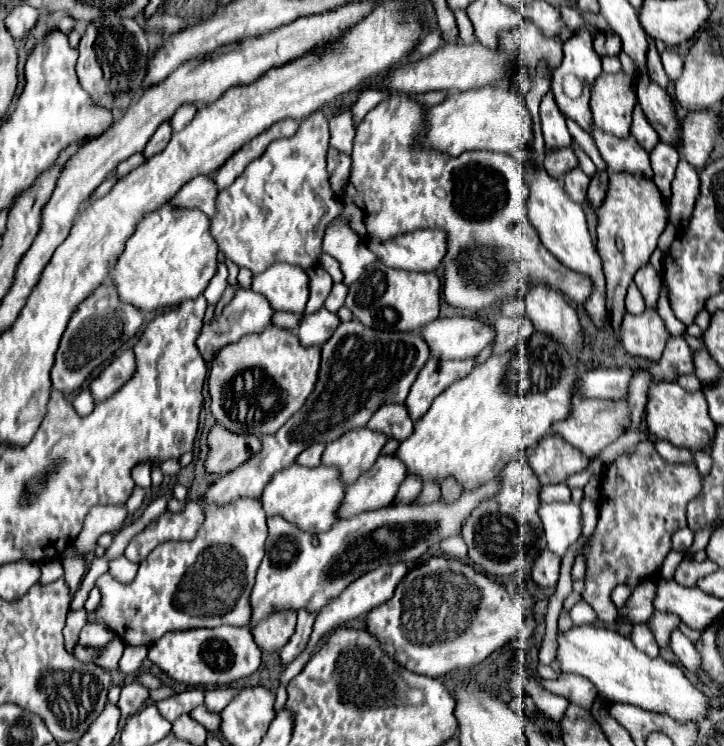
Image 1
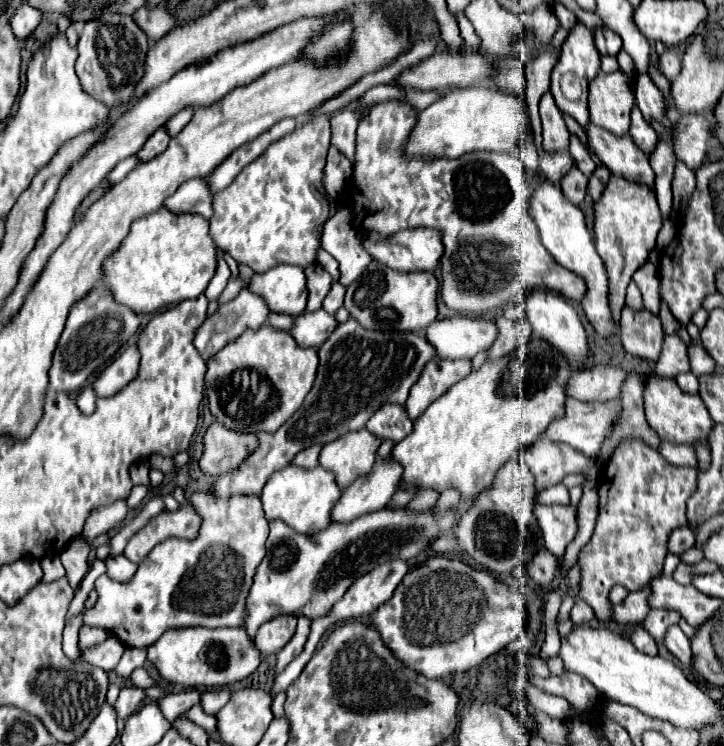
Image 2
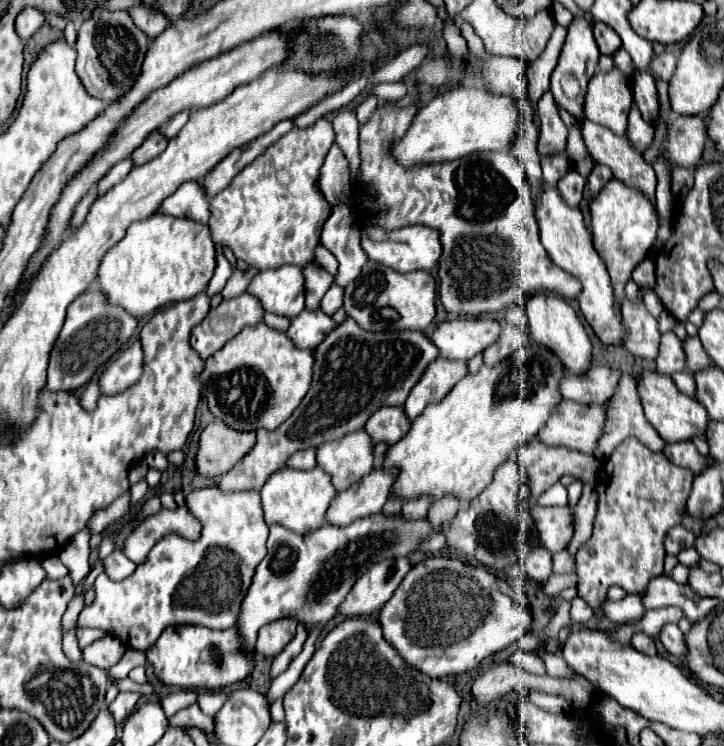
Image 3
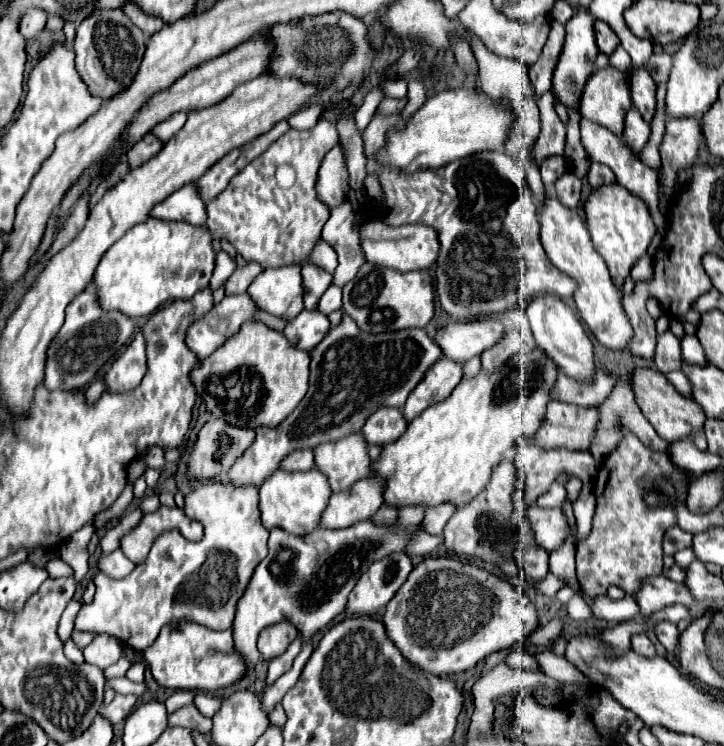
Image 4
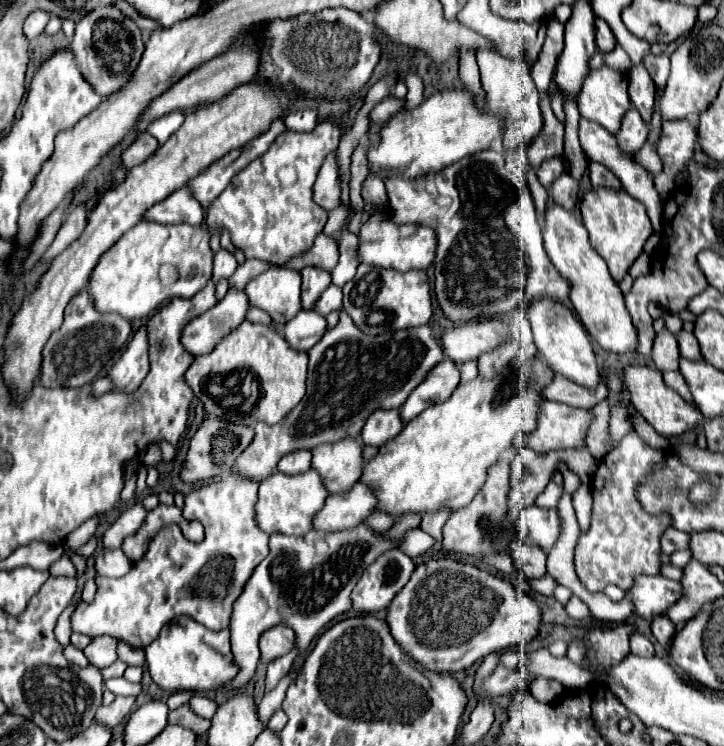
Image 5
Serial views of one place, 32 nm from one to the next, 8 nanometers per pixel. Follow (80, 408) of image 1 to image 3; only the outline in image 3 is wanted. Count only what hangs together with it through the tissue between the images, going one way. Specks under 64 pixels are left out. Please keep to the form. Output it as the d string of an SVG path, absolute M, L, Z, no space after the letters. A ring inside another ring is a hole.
M90 382L90 384L84 388L80 402L82 402L82 406L84 406L86 410L94 410L98 398L100 398L100 386L98 386L98 382Z

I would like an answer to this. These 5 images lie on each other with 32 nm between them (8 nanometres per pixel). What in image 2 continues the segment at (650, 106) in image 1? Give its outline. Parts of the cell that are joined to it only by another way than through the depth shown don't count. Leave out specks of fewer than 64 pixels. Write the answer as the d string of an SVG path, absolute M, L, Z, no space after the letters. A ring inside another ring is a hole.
M636 74L634 78L634 98L636 98L636 106L640 108L644 120L650 120L652 128L662 136L662 138L670 138L672 132L672 122L666 118L664 114L664 100L662 100L662 92L656 88L656 84L652 82L650 74Z

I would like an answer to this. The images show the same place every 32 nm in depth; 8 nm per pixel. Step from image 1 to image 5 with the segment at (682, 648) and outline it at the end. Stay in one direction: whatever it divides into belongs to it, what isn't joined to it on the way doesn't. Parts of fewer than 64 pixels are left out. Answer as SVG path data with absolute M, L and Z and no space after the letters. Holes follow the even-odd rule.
M654 616L652 618L652 634L654 638L662 644L662 646L668 646L672 642L672 636L674 636L674 624L672 620L668 620L666 616Z

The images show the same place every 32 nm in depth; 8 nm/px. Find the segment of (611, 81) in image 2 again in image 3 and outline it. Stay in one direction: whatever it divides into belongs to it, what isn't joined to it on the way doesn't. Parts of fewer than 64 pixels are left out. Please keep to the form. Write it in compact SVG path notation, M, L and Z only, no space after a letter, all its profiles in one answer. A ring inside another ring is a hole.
M620 70L596 72L584 96L584 116L600 126L624 136L628 126L628 110L632 106L630 80Z

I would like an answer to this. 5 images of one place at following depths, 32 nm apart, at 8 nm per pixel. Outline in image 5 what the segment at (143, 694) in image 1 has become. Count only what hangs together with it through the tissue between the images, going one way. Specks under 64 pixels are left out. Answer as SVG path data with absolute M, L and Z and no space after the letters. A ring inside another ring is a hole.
M118 696L110 706L100 706L100 708L96 710L94 720L112 730L112 728L116 728L120 722L124 722L124 718L130 714L132 702L134 702L134 698Z

